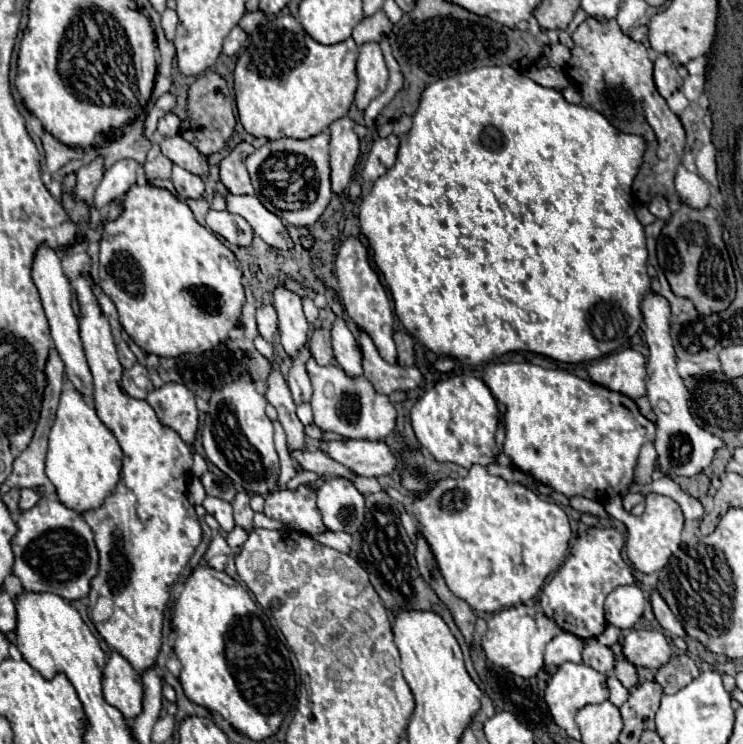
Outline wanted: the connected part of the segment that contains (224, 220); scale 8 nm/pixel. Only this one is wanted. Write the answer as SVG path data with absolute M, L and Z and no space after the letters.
M207 212L207 228L211 228L215 234L223 236L229 244L235 246L249 246L253 240L253 228L247 224L245 218L231 214L231 212Z

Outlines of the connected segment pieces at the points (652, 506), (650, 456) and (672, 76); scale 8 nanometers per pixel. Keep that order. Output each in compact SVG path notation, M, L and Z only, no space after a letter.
M647 494L645 512L641 516L631 516L629 512L625 512L620 495L609 499L604 508L611 517L621 520L627 526L627 556L635 564L637 570L641 570L645 574L659 572L667 564L673 550L679 548L679 536L683 530L683 512L681 512L679 504L675 500L671 500L669 496Z
M649 442L641 448L639 464L637 464L637 470L635 470L635 482L639 482L639 484L649 484L651 482L651 472L655 468L655 460L657 460L657 452L655 452L653 444Z
M659 54L659 58L655 60L655 84L663 98L669 98L683 84L683 78L679 76L671 58L665 54Z

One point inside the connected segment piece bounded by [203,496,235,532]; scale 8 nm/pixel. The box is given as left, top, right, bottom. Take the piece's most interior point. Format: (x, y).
(220, 510)

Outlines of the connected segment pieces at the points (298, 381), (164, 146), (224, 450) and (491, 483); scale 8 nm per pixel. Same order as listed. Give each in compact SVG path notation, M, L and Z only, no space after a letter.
M305 346L301 350L301 356L297 360L293 360L293 366L289 370L289 376L287 376L287 384L289 384L289 390L293 394L293 400L295 404L303 404L303 402L309 402L311 400L311 382L309 382L309 374L305 370L305 360L309 358L309 348Z
M181 136L161 138L161 150L163 150L163 154L167 158L171 158L177 166L189 170L191 174L205 176L207 170L209 170L207 156L201 156L201 152L197 152L197 148L193 148Z
M245 374L241 380L235 380L233 384L227 384L211 394L207 426L203 426L201 432L207 460L227 474L237 488L261 496L273 492L279 478L279 456L273 444L273 424L265 414L265 406L265 396L257 392L251 376Z
M473 466L465 478L441 480L425 498L417 498L405 508L415 512L423 536L433 548L435 560L449 590L463 598L477 612L497 612L505 606L531 600L543 586L545 578L563 564L571 526L561 506L539 498L533 490L521 484L509 484L487 472L485 466Z

